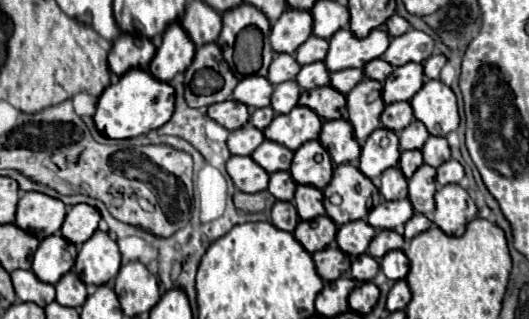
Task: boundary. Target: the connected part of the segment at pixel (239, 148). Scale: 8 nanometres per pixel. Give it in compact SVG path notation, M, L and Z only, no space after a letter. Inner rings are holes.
M248 122L246 126L230 132L226 144L234 156L250 156L262 142L264 142L264 134Z

